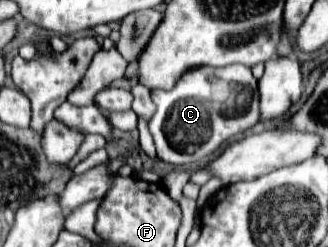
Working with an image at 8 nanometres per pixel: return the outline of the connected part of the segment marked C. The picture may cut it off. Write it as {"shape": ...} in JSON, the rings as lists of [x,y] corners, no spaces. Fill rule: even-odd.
{"shape":[[[230,64],[226,68],[194,68],[188,70],[172,90],[152,90],[152,100],[156,104],[156,114],[150,120],[150,134],[156,144],[156,154],[160,160],[174,166],[200,164],[210,154],[214,154],[226,140],[236,134],[246,132],[258,122],[258,82],[252,70],[242,64]],[[214,78],[230,84],[226,86],[224,98],[222,88],[216,88]]]}

